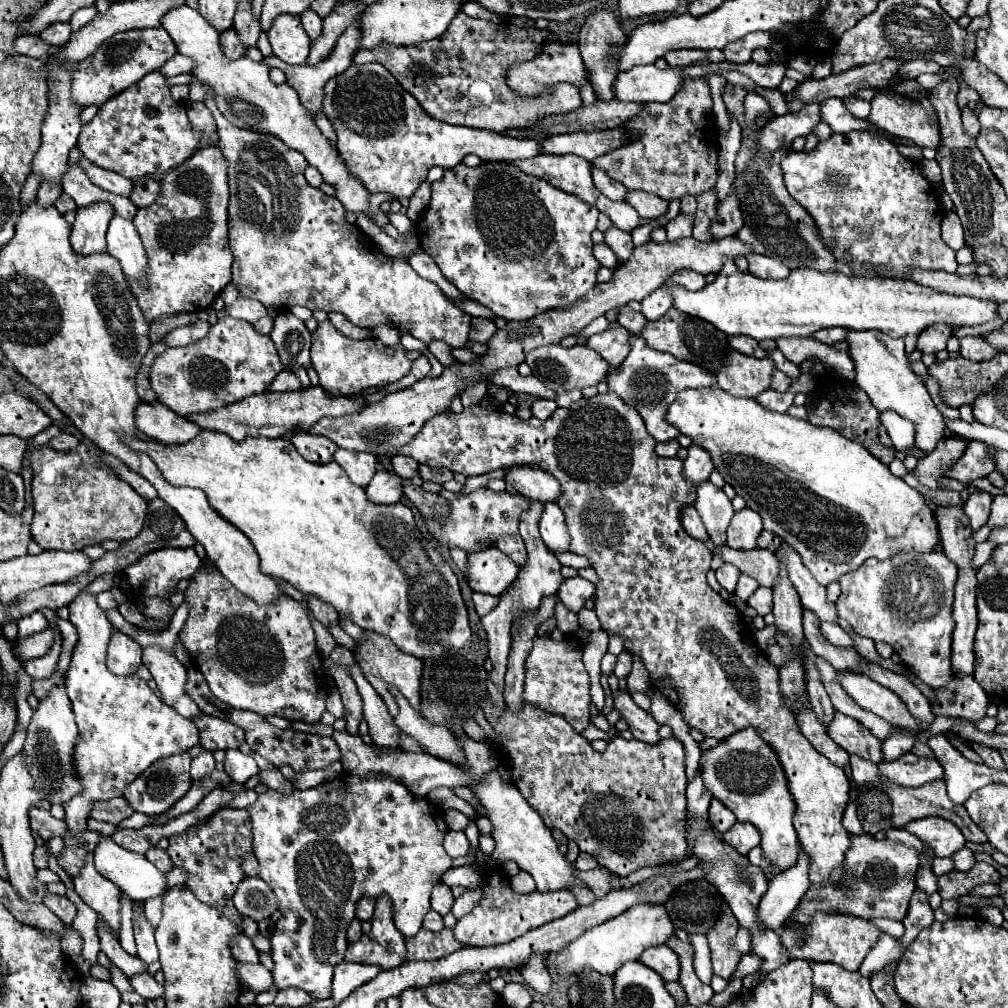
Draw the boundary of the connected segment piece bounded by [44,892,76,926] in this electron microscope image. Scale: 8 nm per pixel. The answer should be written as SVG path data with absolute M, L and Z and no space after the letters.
M46 892L44 894L44 904L60 918L62 924L66 924L66 926L72 924L74 916L76 916L76 906L66 896L56 896L56 894Z

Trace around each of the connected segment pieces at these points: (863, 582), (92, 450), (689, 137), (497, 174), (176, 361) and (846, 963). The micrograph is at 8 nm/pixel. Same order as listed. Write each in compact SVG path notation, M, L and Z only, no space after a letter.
M942 552L896 554L886 560L868 558L858 570L840 578L842 594L836 600L836 610L858 636L890 644L902 662L936 690L952 680L950 642L956 576L956 564L950 564Z
M84 440L72 452L56 452L48 446L40 450L32 450L30 454L32 466L32 498L34 498L34 522L30 526L34 542L38 542L44 550L82 550L86 546L100 544L104 540L124 542L138 536L148 502L138 496L126 482L122 482L106 464L100 460L100 448L90 440Z
M688 78L670 102L646 104L644 112L622 126L632 134L630 144L598 156L592 164L626 188L646 190L664 200L676 200L686 194L698 196L712 190L718 176L718 142L712 126L714 118L708 80Z
M484 162L476 168L458 164L430 186L432 198L416 236L448 282L466 298L480 302L504 320L530 320L550 308L574 304L596 286L600 262L592 254L590 232L596 228L598 208L554 188L546 180L528 176L506 162Z
M224 318L210 328L206 338L184 348L168 348L158 356L150 372L150 384L162 404L186 418L266 392L280 370L282 362L270 336L258 334L242 320Z
M816 912L812 926L804 928L800 924L790 924L782 930L782 944L788 950L790 958L804 958L814 962L834 962L842 966L844 970L858 970L864 956L870 952L870 948L878 942L882 932L864 918L848 916L848 914L822 914Z

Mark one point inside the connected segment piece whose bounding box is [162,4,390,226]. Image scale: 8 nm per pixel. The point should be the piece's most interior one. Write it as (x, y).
(275, 109)

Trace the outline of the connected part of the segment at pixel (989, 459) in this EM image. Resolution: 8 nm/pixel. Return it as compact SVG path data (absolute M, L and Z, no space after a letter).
M972 440L962 458L946 472L946 476L970 486L974 480L988 476L996 468L994 452L996 452L994 446Z

